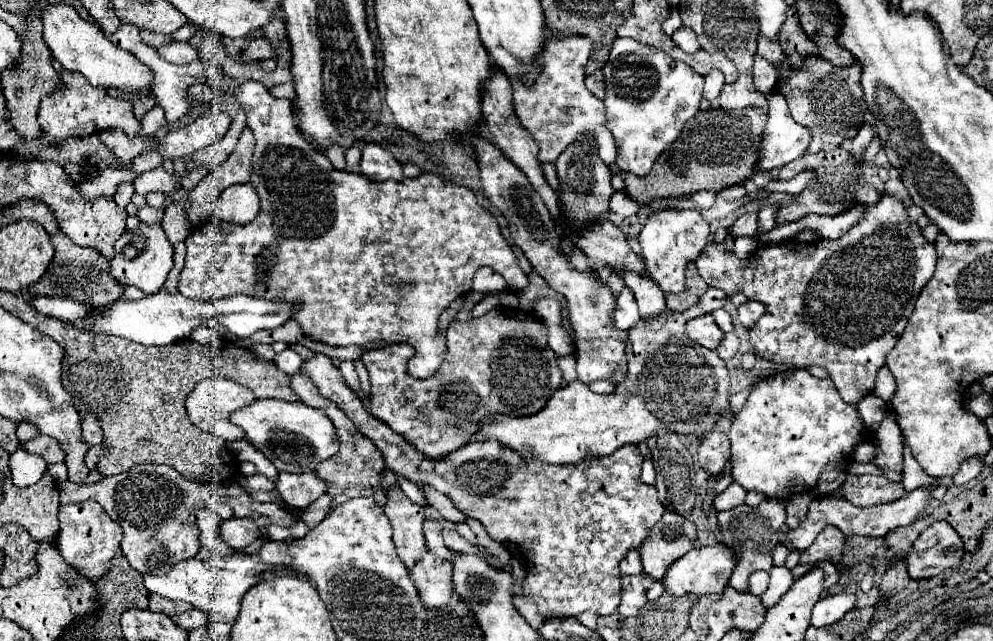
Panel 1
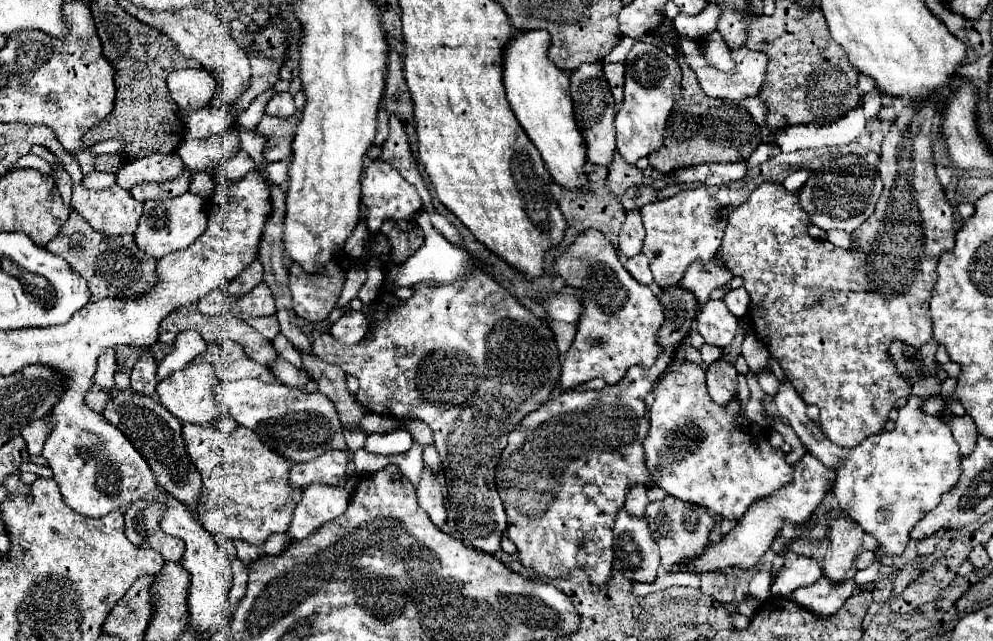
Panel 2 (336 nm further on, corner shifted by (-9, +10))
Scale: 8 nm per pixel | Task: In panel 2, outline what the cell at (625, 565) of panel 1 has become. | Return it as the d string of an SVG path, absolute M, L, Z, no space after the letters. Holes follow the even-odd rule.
M637 485L631 487L631 491L627 493L627 501L625 501L625 509L635 515L635 517L643 517L645 515L645 505L647 505L647 497L645 497L645 487Z

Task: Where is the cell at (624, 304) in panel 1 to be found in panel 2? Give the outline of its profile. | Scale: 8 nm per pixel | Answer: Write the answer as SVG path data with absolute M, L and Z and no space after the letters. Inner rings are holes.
M643 253L625 259L625 269L627 269L639 283L643 283L643 285L651 285L651 283L653 283L653 275L651 275L647 257L645 257Z

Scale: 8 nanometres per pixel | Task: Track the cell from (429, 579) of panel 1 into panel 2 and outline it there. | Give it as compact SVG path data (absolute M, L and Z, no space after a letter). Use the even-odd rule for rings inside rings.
M427 467L423 469L423 475L421 475L421 481L417 487L417 499L419 499L419 507L429 515L429 519L435 525L441 527L447 521L443 489L441 489L437 477Z

